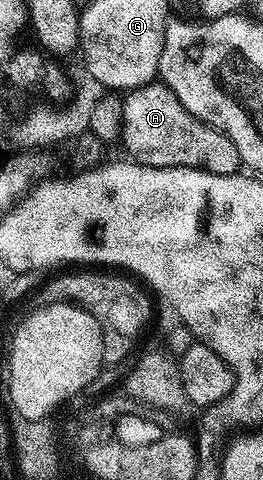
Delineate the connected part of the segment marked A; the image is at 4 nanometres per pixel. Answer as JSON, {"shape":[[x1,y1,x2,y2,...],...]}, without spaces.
{"shape":[[153,82,142,85,125,93,123,104,123,120,120,143,126,147,125,155,135,164,152,166,153,168,199,168,217,176,235,175,243,167,240,154,236,154,236,146,220,130,208,126,200,118,188,114,184,106,180,106,180,98,164,83]]}

